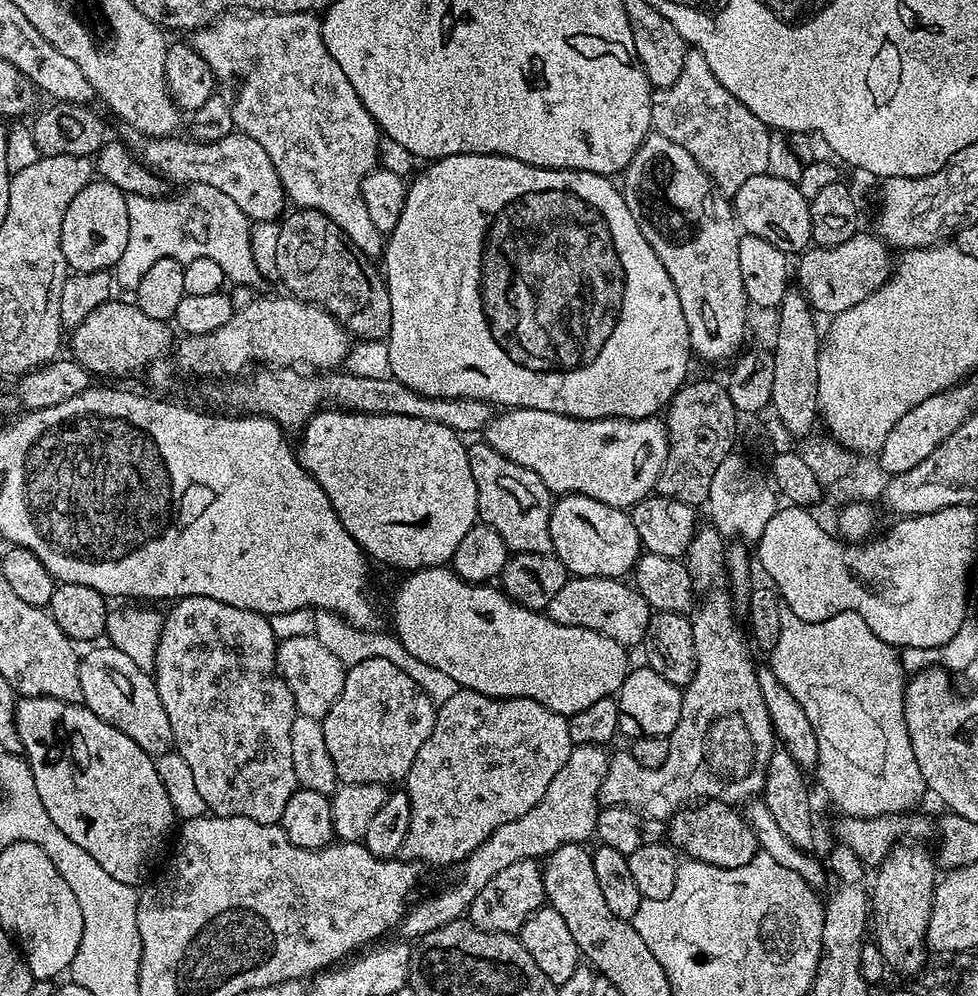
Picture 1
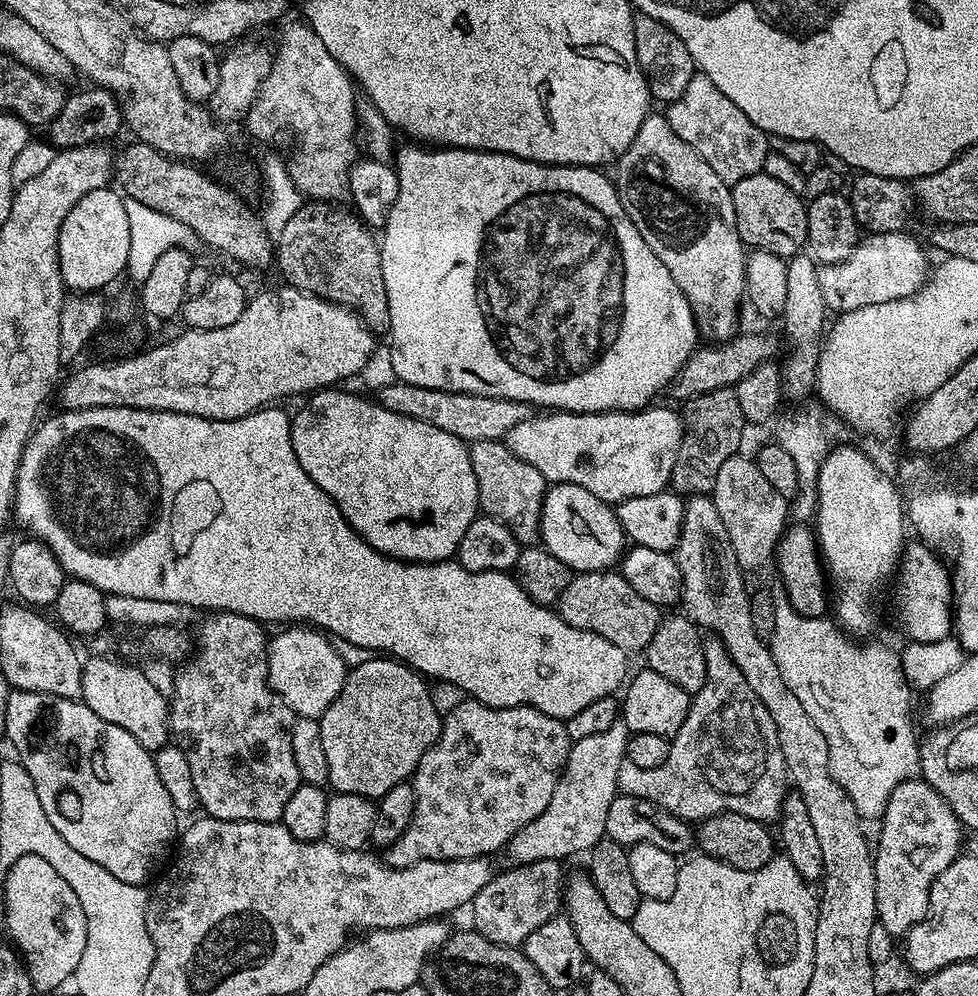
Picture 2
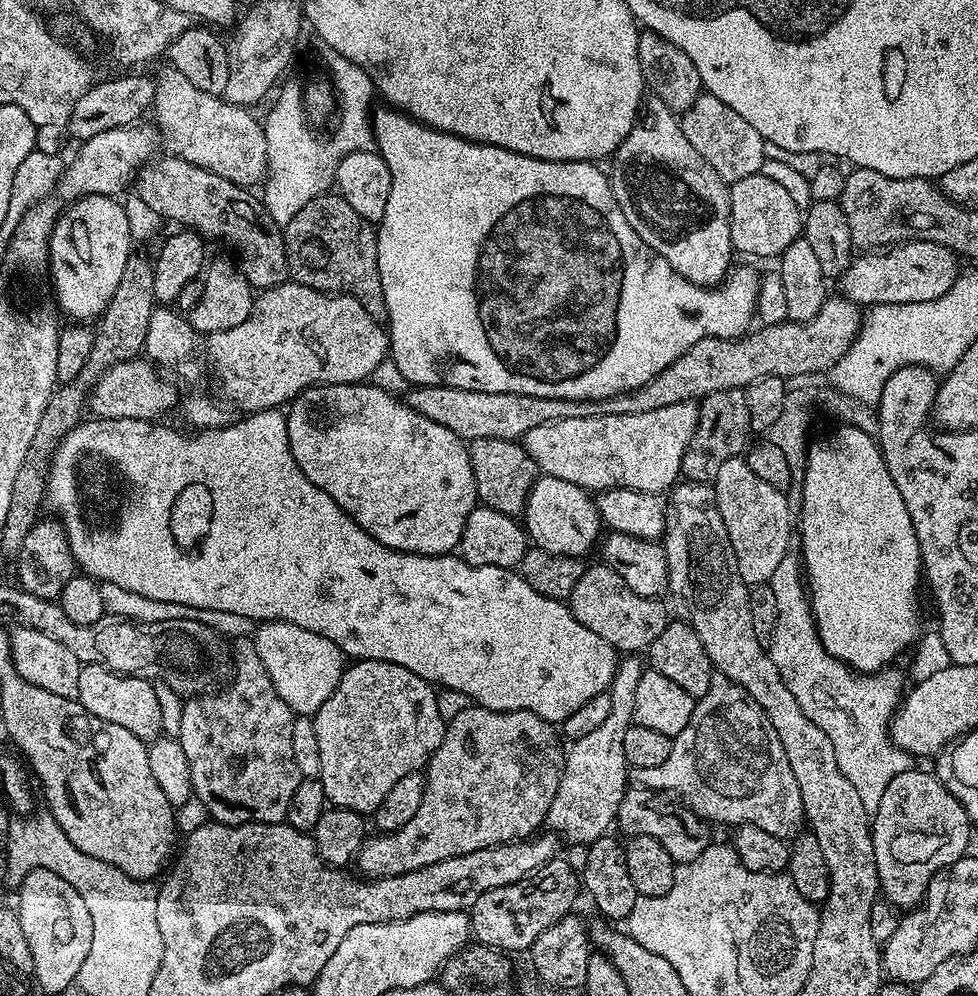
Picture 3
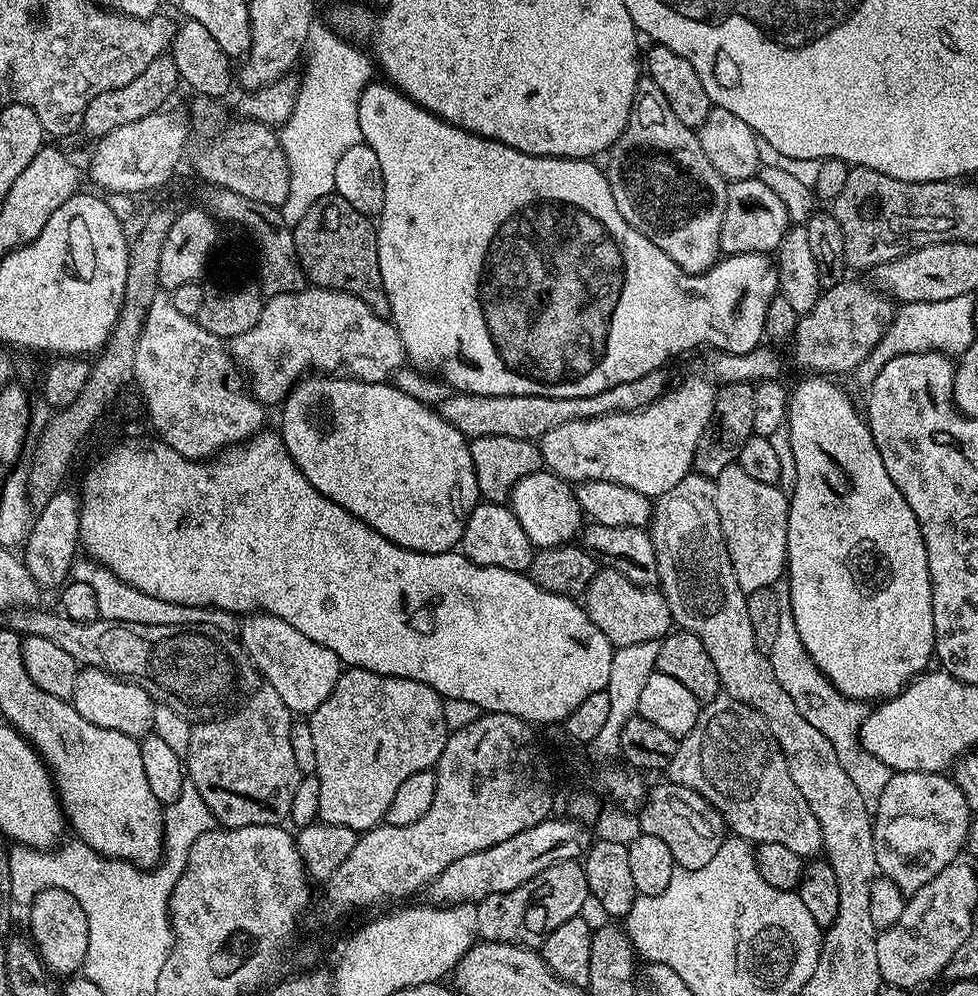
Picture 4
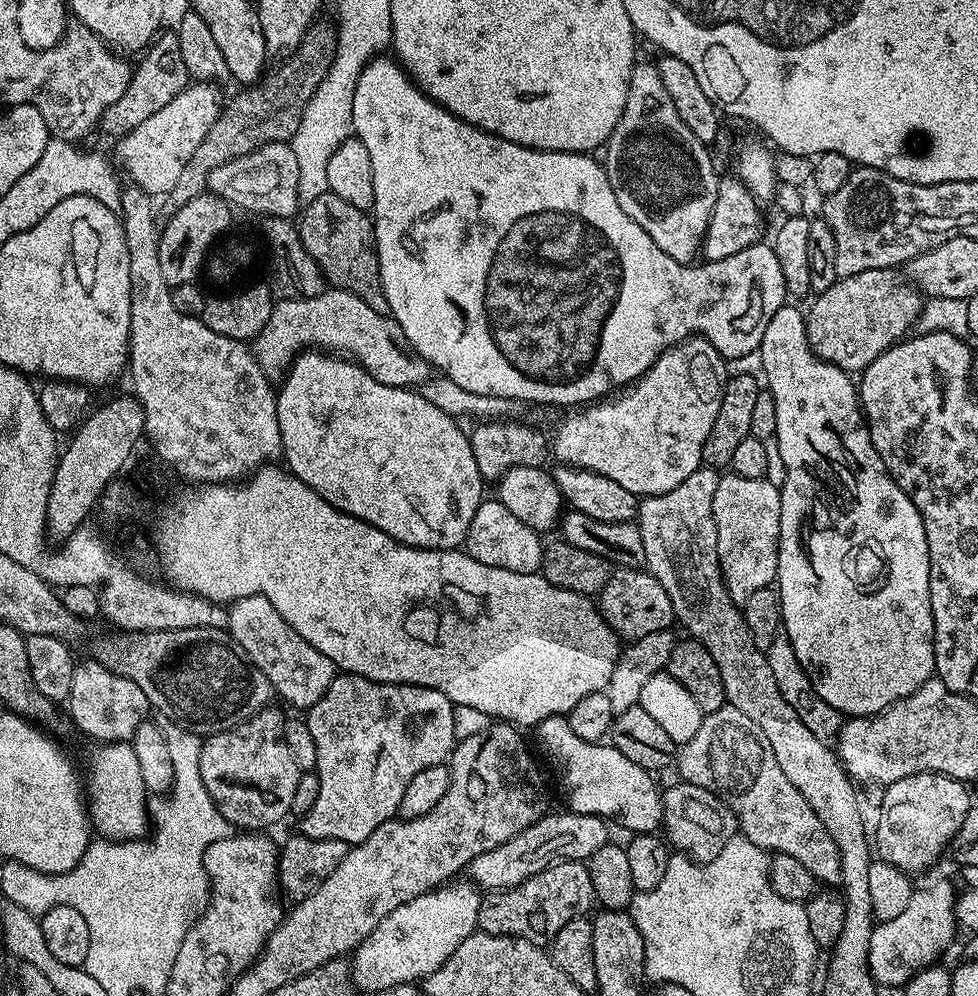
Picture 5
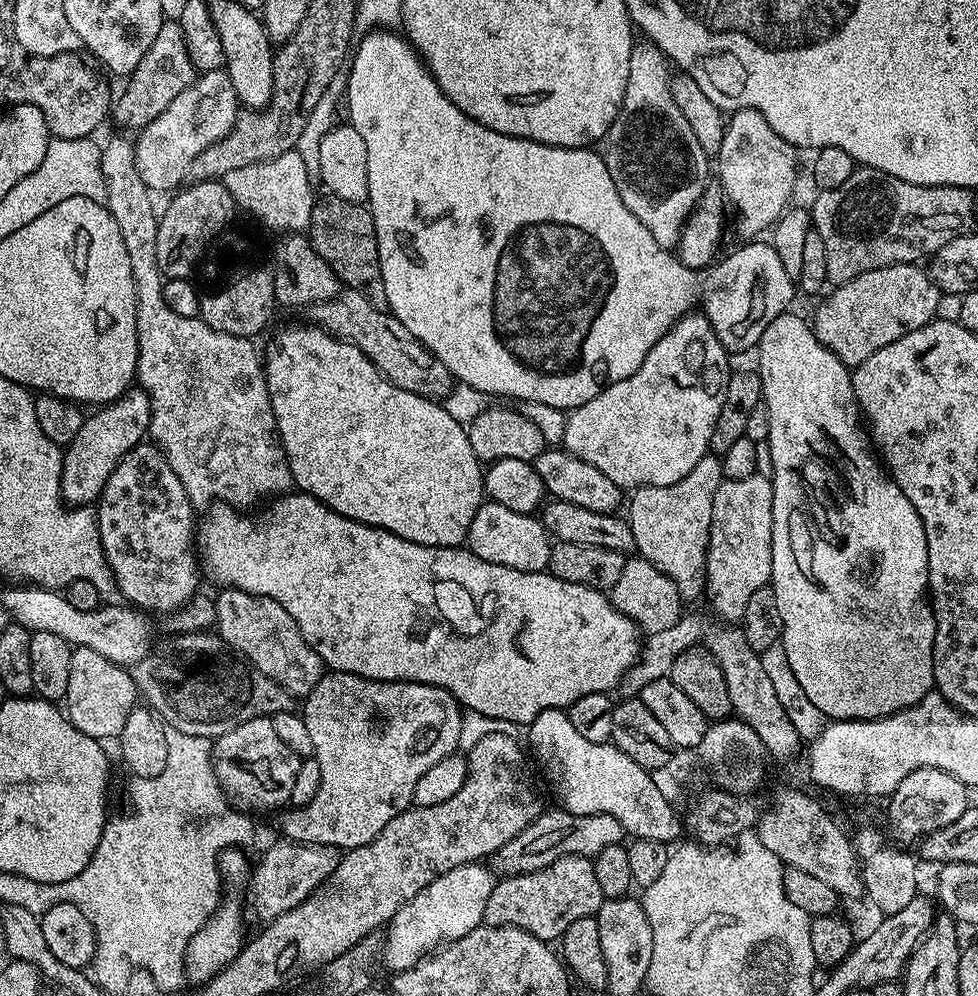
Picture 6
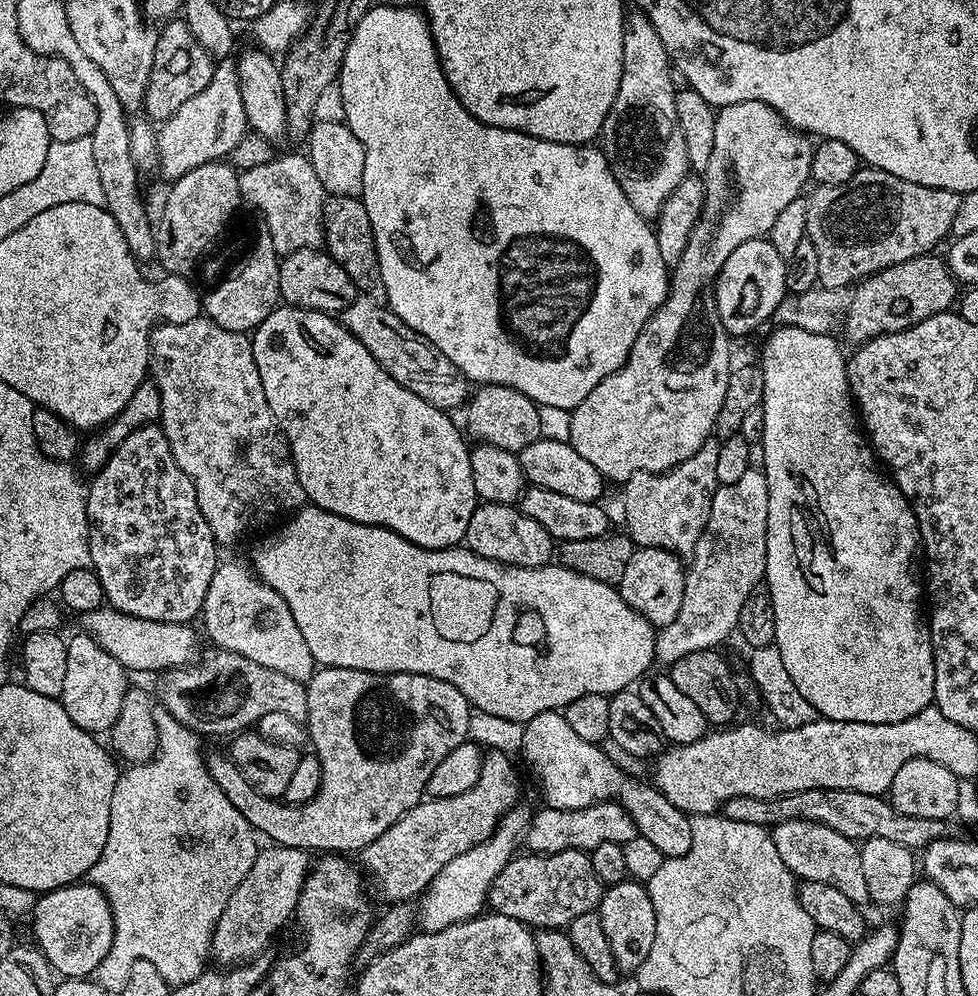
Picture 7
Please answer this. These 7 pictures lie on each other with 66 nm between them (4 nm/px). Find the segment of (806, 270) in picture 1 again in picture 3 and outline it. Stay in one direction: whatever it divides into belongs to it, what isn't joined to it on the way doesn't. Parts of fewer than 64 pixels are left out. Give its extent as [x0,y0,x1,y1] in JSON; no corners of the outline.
[839,240,962,306]

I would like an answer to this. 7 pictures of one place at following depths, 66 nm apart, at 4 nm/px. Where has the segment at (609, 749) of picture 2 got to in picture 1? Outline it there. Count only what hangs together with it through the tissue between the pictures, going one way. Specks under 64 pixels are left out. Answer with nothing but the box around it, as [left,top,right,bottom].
[398,744,610,938]

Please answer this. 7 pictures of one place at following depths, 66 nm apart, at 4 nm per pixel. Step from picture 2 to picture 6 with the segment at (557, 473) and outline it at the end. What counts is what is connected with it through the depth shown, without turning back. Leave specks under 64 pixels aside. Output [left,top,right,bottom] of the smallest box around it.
[562,311,730,490]

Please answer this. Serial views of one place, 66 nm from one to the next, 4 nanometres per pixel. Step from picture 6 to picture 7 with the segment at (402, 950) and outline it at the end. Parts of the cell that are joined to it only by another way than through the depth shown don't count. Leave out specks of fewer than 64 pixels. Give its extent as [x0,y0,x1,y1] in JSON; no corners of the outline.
[418,806,530,932]

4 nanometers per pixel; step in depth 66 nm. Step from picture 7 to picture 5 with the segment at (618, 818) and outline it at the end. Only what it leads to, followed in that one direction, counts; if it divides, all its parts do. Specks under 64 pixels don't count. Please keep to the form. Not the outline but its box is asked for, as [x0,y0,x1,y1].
[466,810,609,890]

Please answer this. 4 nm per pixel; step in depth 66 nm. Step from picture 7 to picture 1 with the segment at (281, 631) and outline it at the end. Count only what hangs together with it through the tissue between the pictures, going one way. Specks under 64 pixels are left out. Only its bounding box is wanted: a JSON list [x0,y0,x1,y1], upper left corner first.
[276,635,346,721]

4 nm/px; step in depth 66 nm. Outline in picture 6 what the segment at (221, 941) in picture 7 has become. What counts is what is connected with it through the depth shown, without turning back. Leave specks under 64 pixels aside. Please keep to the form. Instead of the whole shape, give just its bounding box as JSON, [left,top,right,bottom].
[246,839,342,922]

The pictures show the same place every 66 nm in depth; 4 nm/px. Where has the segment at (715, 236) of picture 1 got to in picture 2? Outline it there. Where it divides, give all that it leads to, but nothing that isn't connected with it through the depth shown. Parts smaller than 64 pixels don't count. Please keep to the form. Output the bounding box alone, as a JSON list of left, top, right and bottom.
[614,114,746,342]

